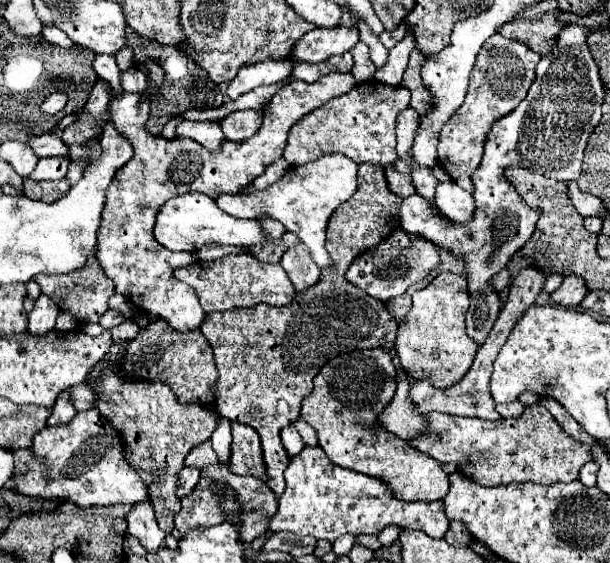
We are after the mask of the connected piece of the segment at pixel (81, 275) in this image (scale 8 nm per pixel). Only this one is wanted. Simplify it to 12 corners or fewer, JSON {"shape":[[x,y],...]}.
{"shape":[[94,256],[72,274],[33,280],[82,324],[108,310],[114,282]]}

